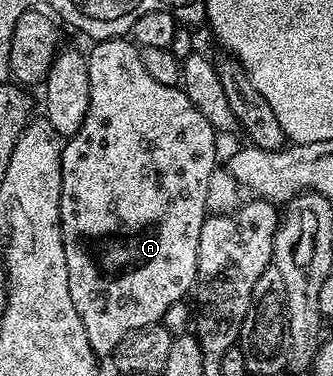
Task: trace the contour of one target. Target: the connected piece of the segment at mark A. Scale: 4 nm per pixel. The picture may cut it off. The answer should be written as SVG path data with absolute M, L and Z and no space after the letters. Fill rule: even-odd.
M129 38L99 39L88 51L88 81L90 82L90 100L88 117L76 134L65 140L62 148L62 192L60 193L60 221L62 222L62 244L64 257L68 265L68 293L72 293L72 305L84 321L84 331L88 333L88 343L94 354L99 357L113 356L114 351L136 329L144 329L153 323L162 323L168 309L186 299L190 287L195 286L198 278L198 250L200 249L200 229L208 218L206 202L208 201L208 177L212 177L214 168L219 162L218 143L214 126L188 101L181 86L169 87L160 85L144 69L140 61L140 50Z

